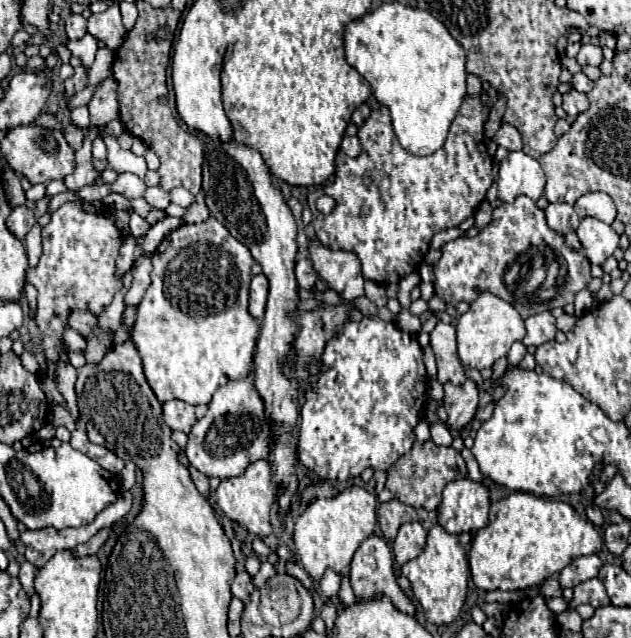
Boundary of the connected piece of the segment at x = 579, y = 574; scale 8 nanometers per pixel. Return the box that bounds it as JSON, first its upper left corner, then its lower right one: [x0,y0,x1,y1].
[559,555,601,589]

